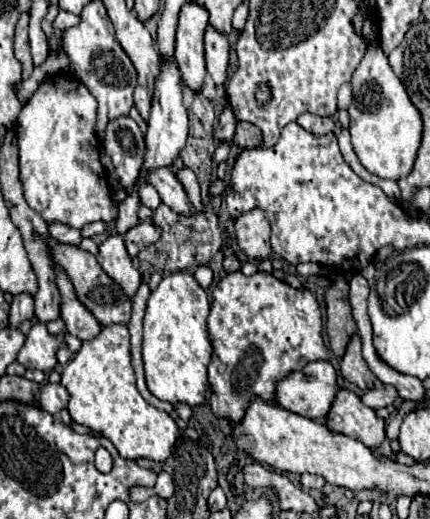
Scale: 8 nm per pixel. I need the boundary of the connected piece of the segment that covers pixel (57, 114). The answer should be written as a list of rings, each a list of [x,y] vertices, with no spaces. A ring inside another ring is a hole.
[[[72,78],[70,84],[72,86],[56,86],[56,80],[44,80],[18,116],[16,138],[20,154],[20,182],[28,206],[46,222],[62,222],[72,228],[82,228],[94,220],[110,222],[118,216],[118,208],[110,198],[106,170],[100,164],[100,148],[96,152],[96,98],[84,84]]]

